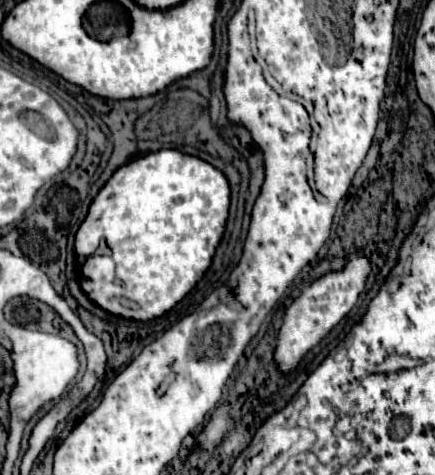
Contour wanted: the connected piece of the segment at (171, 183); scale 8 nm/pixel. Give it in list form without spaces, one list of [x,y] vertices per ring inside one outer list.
[[[161,149],[155,153],[147,153],[141,155],[125,165],[121,165],[111,179],[105,183],[105,187],[97,193],[97,197],[93,199],[93,203],[89,205],[89,213],[85,217],[85,221],[81,223],[81,227],[75,233],[75,253],[81,259],[81,289],[83,293],[103,311],[123,317],[123,319],[137,319],[137,321],[149,321],[155,319],[163,313],[167,313],[169,309],[173,309],[193,287],[195,283],[201,279],[201,275],[205,273],[205,269],[211,265],[211,257],[221,241],[223,235],[223,227],[227,221],[227,211],[229,211],[229,183],[223,177],[221,171],[217,171],[213,165],[191,157],[191,155],[183,155],[175,149]]]

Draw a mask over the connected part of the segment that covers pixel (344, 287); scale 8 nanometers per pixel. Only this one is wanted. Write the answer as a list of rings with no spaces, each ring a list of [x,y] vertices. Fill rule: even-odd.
[[[355,257],[345,265],[343,271],[329,273],[317,279],[291,303],[279,331],[279,345],[275,349],[275,361],[281,371],[295,369],[301,357],[351,311],[359,293],[365,289],[367,273],[369,273],[369,261],[365,257]]]

